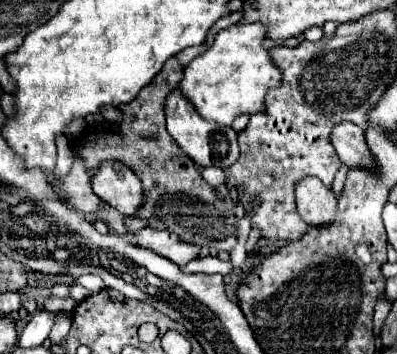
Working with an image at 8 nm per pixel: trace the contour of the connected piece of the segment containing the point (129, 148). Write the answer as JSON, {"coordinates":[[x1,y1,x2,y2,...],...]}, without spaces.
{"coordinates":[[173,57,165,63,163,71,139,91,133,101,117,107,121,109,121,121,113,129,105,131,105,123,87,127,77,139,73,139,71,145,79,159,91,159,91,151,103,151,103,159,121,159,135,171,145,187,145,205,139,217,149,219,149,227,177,231,177,235,197,243,199,247,231,251,237,243,235,233,239,221,233,213,231,197,219,199,215,195,215,189,203,181,201,171,165,129,165,95,175,89,181,79,183,67]]}

